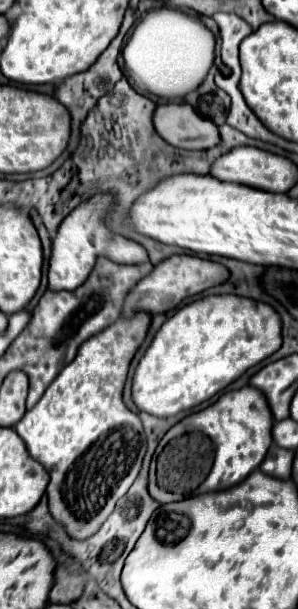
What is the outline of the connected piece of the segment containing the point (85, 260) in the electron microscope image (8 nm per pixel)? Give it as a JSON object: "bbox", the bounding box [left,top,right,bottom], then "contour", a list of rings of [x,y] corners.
{"bbox":[48,194,148,292],"contour":[[[96,194],[86,202],[82,202],[78,208],[74,208],[72,214],[68,214],[60,222],[58,234],[52,240],[52,256],[50,256],[50,270],[48,270],[48,282],[50,282],[48,288],[52,292],[76,290],[88,278],[98,256],[106,256],[118,264],[142,264],[148,260],[148,252],[144,246],[112,232],[106,226],[104,216],[112,208],[112,202],[114,198],[110,194]]]}

